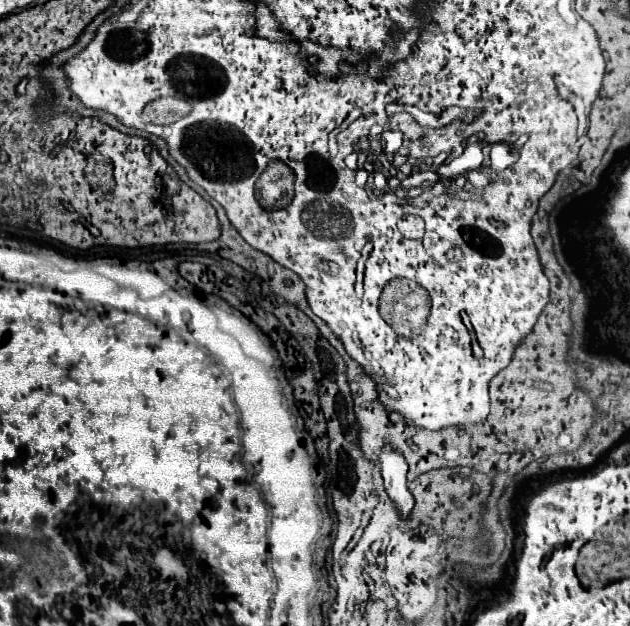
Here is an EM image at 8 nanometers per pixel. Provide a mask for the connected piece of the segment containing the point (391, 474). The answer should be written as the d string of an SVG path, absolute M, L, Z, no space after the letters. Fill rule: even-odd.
M381 448L381 474L385 480L385 490L391 496L391 500L395 502L395 506L399 508L399 514L403 518L409 516L411 508L413 508L413 496L407 490L407 460L403 460L399 450L391 450L391 448Z

